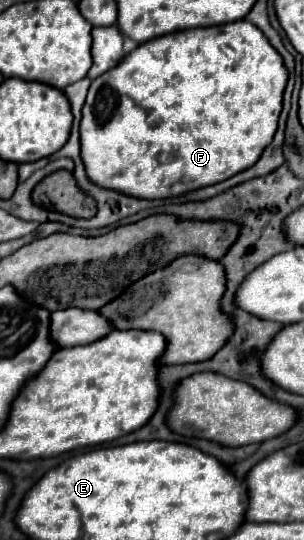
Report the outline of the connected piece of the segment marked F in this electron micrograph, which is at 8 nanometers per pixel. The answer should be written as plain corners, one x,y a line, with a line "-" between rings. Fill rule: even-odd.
237,20
237,22
209,26
209,28
191,28
185,32
167,34
167,36
149,40
145,44
139,44
131,54
125,56
125,60
121,60
121,64
117,64
117,68
111,68
109,72
97,76
91,82
87,100
83,104
83,118
79,124
81,160
85,160
85,172
89,172
89,180
93,180
93,184
101,184
101,188
113,188
115,192
125,192
125,196
145,198
145,200
181,196
191,190
223,182
243,172
245,168
253,166
259,160
265,146
273,140
273,134
277,130
279,112
281,112
285,84
287,84
287,70
283,66
283,58
269,44
265,34
247,20

